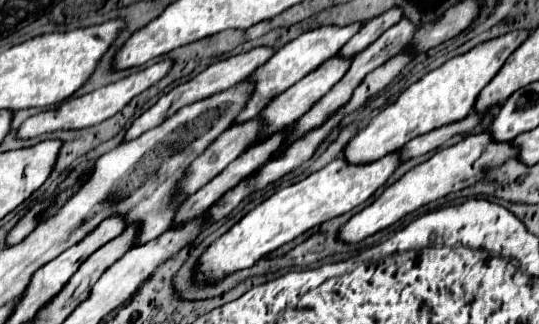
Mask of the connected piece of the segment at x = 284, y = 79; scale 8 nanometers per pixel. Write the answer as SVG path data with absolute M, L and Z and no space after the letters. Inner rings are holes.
M353 23L353 27L317 27L313 31L305 31L303 35L299 35L297 39L293 39L291 43L287 43L285 47L281 47L265 65L261 65L249 79L253 79L257 83L253 97L249 99L245 111L239 113L235 123L243 123L247 119L253 119L255 115L259 115L261 109L265 109L277 95L281 95L283 91L287 91L291 85L295 85L299 79L303 79L305 75L309 75L313 69L317 69L323 61L331 59L333 55L337 55L341 51L341 47L363 27L363 23Z

